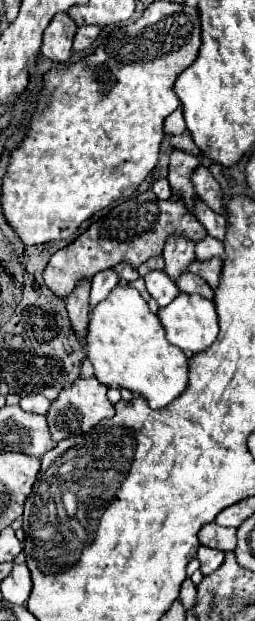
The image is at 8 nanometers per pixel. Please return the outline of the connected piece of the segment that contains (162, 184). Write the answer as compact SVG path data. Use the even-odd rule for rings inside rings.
M166 178L156 180L156 182L152 184L152 190L154 190L154 194L156 194L158 198L162 198L162 200L172 196L172 190L170 190L170 186L168 186L168 180L166 180Z

